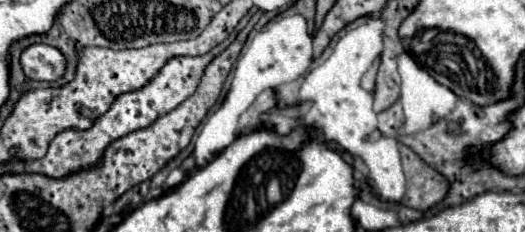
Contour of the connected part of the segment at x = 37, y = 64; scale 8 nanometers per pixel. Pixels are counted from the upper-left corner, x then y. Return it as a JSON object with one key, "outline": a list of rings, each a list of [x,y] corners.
{"outline":[[[37,43],[21,53],[21,67],[29,79],[55,81],[65,73],[65,57],[55,47]]]}

